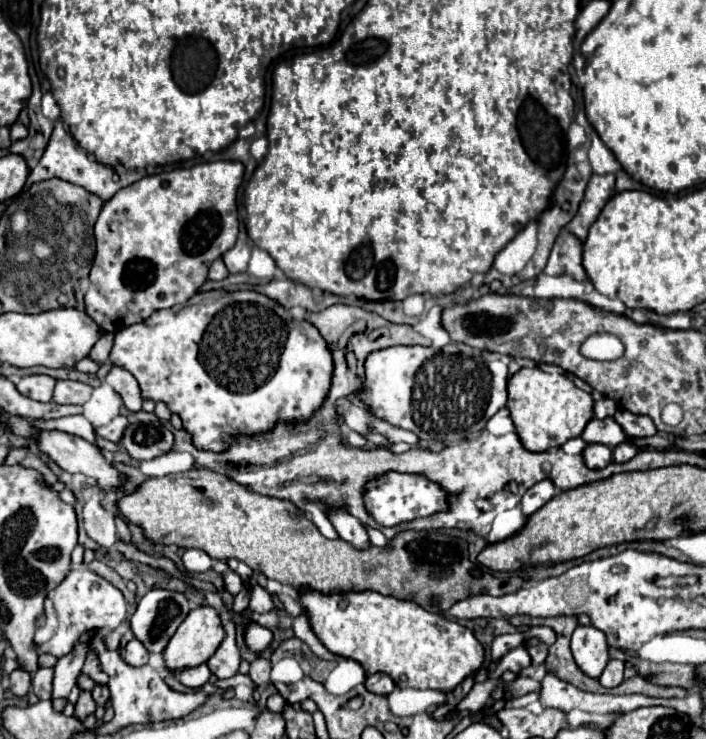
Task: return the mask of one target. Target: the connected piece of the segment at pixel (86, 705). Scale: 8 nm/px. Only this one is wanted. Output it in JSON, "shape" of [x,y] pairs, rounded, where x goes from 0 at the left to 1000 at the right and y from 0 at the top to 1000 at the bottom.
{"shape":[[[115,936],[112,947],[109,947],[109,953],[106,953],[106,969],[109,969],[112,974],[118,974],[120,969],[126,969],[126,966],[132,966],[132,963],[135,963],[135,950],[132,950],[129,936]]]}

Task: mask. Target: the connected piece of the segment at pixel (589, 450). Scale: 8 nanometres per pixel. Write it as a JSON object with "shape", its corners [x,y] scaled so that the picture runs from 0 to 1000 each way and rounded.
{"shape":[[[831,601],[826,620],[834,633],[857,633],[865,625],[865,606],[857,601]]]}

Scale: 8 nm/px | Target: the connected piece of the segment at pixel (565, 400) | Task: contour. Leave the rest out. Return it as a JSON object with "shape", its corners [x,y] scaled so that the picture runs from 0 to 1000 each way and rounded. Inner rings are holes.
{"shape":[[[738,498],[732,506],[718,512],[718,555],[732,579],[741,604],[752,612],[772,612],[795,604],[809,593],[823,590],[831,571],[840,566],[840,539],[826,530],[792,503],[769,503],[766,498]]]}

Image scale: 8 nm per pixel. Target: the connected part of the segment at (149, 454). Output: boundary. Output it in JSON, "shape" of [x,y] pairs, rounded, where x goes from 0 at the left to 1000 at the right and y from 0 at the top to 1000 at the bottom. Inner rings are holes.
{"shape":[[[228,568],[188,571],[177,582],[171,604],[191,622],[217,622],[228,614],[242,612],[245,595],[248,595],[245,585]]]}

